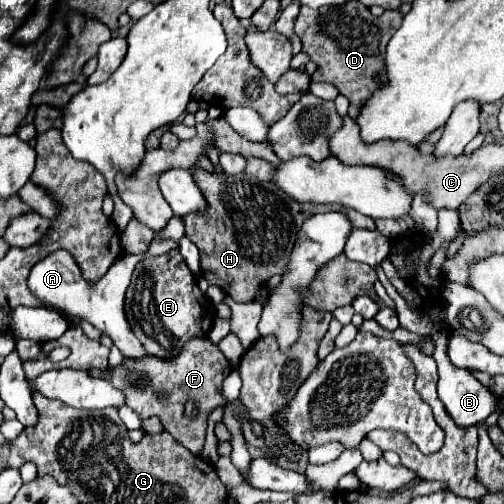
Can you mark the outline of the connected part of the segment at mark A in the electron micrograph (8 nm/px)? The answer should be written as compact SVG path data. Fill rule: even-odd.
M53 251L31 267L27 287L41 301L43 307L55 309L69 323L77 319L89 321L95 329L109 335L115 347L119 347L119 351L125 357L141 357L145 355L145 349L141 347L139 339L133 335L125 317L125 291L129 287L131 273L141 259L143 259L141 255L129 255L129 253L121 255L97 283L87 283L77 261L73 259L73 255L69 255L69 251ZM95 289L97 289L97 295L95 295Z

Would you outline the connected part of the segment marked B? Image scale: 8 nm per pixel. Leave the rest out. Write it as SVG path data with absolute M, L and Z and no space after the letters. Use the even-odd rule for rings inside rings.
M437 325L431 333L431 341L435 345L435 351L433 351L433 359L437 361L439 365L439 383L437 383L437 391L439 391L439 397L447 409L447 413L453 417L453 421L459 425L459 427L471 427L471 425L479 425L483 423L491 413L495 413L501 405L501 397L495 395L491 389L487 389L481 381L475 379L475 375L467 369L459 369L459 367L453 367L453 363L449 361L447 357L447 341L449 341L449 333L445 327Z

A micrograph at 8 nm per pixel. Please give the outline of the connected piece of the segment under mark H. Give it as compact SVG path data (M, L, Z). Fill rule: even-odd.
M197 169L193 171L193 179L209 203L209 213L183 217L185 235L197 245L201 253L201 269L207 283L219 285L233 301L239 303L253 301L255 291L271 275L281 275L305 217L339 209L359 229L375 229L373 219L367 219L353 209L341 205L297 203L273 183L259 181L257 177L251 177L247 173L227 175Z

